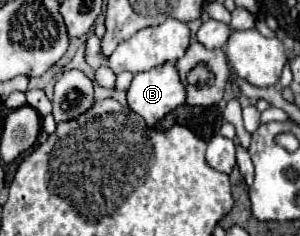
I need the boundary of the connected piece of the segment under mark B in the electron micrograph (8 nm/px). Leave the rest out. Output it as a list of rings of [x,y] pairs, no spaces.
[[[172,62],[136,74],[128,90],[130,110],[140,114],[148,126],[154,126],[160,118],[184,102],[186,88]]]

